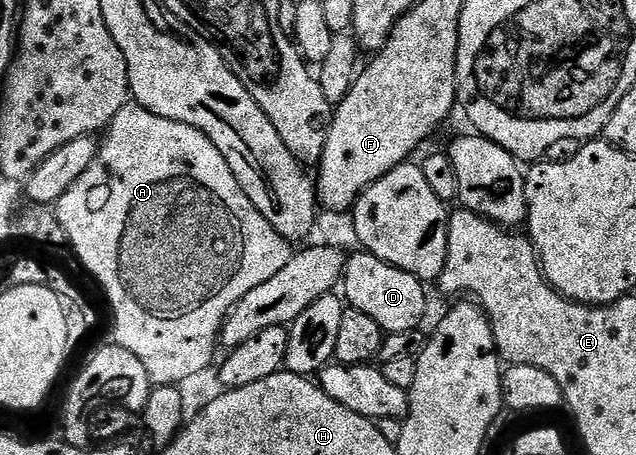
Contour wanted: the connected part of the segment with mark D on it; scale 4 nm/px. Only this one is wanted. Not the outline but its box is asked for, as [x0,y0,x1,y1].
[343,250,425,334]

